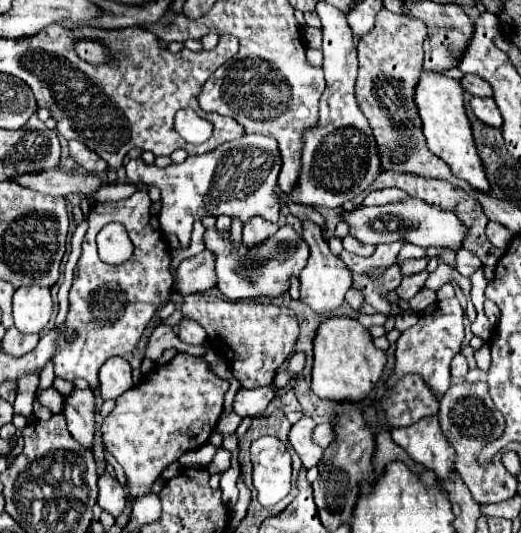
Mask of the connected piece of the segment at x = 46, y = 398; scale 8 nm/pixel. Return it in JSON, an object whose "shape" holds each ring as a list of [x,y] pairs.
{"shape":[[[46,388],[38,394],[38,400],[52,412],[52,414],[62,414],[64,410],[64,402],[66,402],[66,396],[62,396],[58,390],[54,388]]]}

